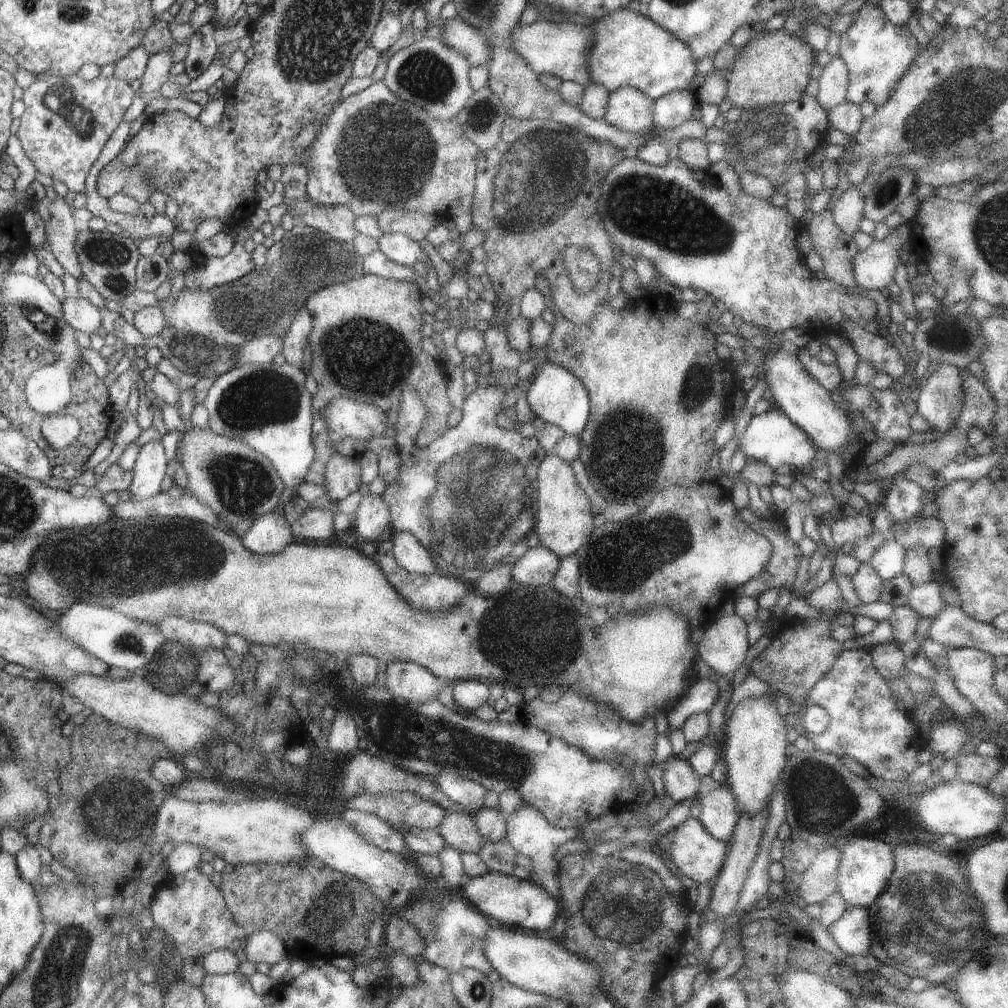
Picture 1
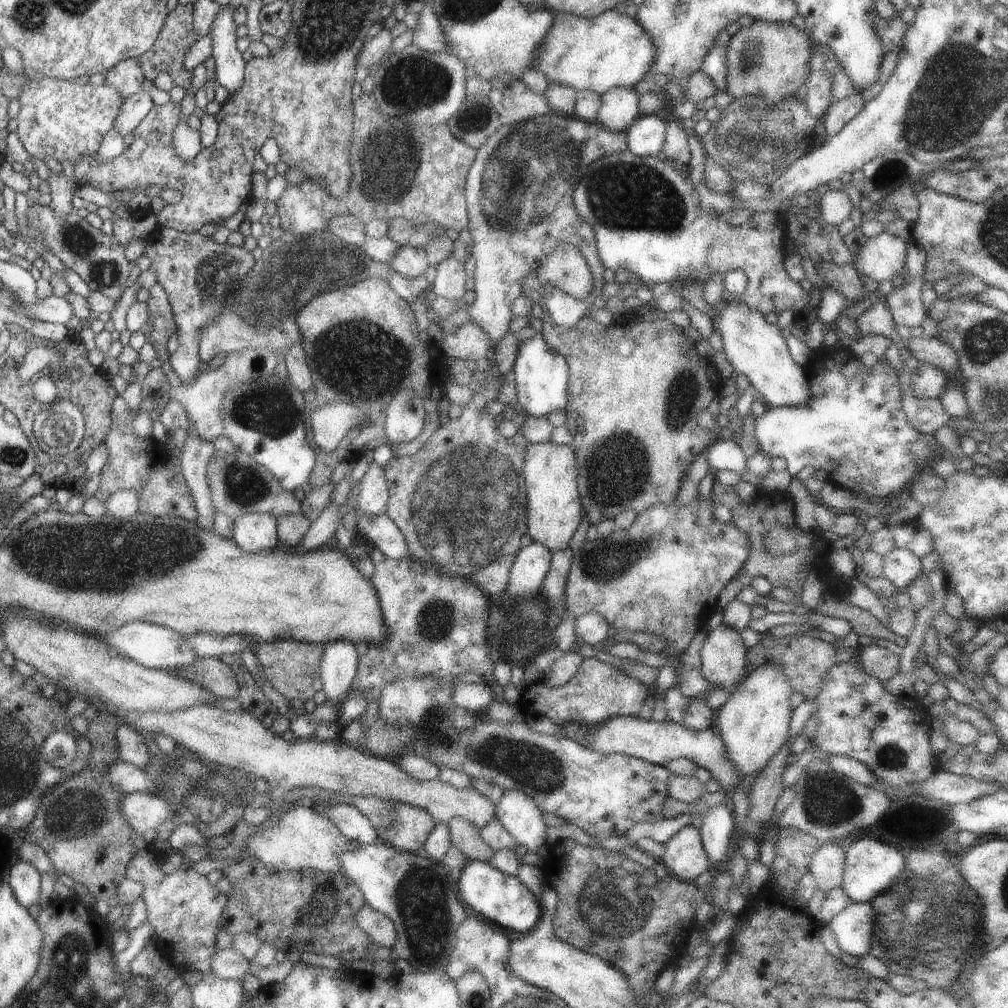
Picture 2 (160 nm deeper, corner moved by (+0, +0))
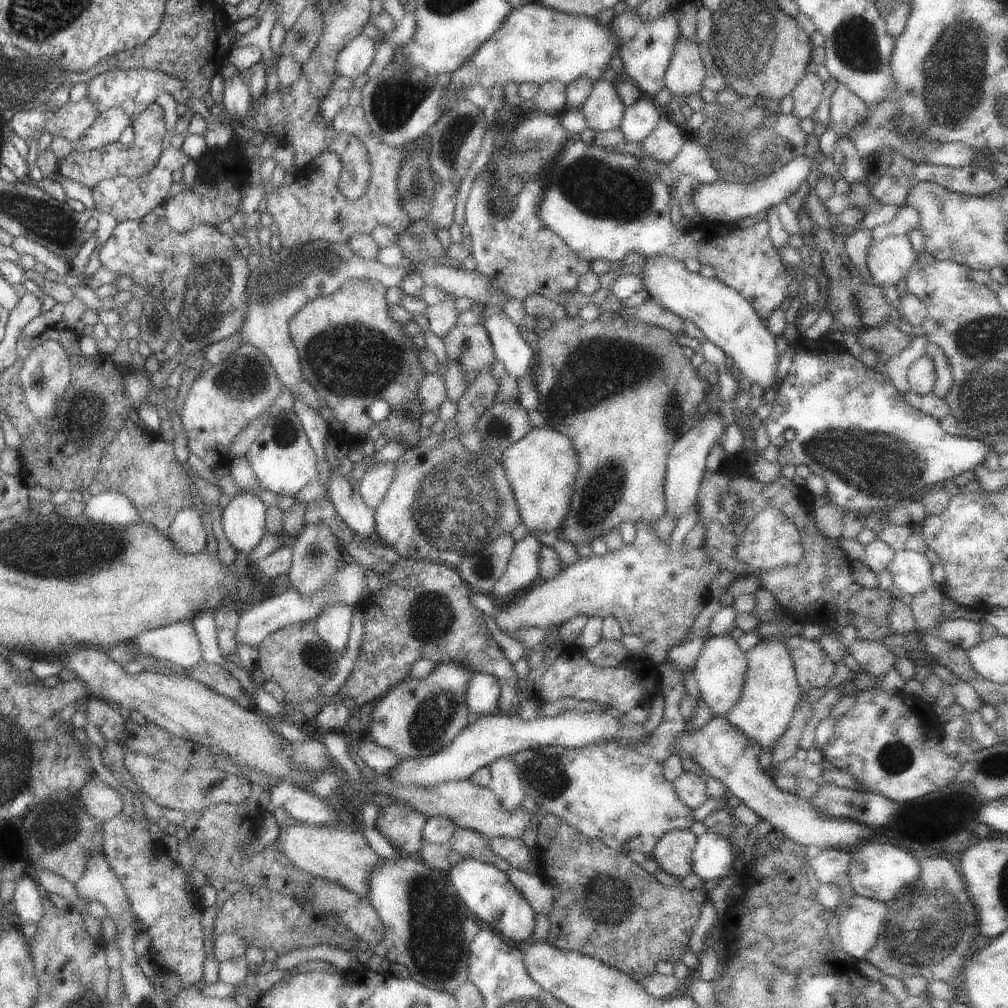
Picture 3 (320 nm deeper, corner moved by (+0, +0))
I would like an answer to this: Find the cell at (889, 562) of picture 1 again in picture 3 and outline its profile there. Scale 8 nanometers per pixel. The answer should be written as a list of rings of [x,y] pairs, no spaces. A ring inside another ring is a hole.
[[[908,548],[895,551],[888,564],[898,595],[911,594],[913,597],[934,584],[932,568],[925,554]]]

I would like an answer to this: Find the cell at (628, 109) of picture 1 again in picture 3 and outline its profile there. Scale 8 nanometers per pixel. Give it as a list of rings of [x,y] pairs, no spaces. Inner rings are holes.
[[[600,80],[592,86],[588,100],[582,104],[587,134],[590,130],[610,132],[619,129],[627,114],[627,106],[622,102],[614,83]]]

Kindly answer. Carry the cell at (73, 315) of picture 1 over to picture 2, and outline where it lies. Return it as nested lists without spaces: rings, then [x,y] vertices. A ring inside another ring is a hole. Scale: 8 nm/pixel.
[[[55,295],[39,299],[38,303],[34,305],[20,303],[20,306],[25,312],[30,312],[32,317],[38,321],[66,325],[66,322],[70,322],[74,318],[74,308],[70,306],[70,302],[66,298],[59,298]]]

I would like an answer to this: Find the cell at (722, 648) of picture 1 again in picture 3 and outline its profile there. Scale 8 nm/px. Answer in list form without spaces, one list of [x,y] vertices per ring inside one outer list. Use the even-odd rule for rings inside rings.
[[[709,636],[704,642],[700,656],[696,658],[692,671],[698,683],[704,703],[714,717],[726,717],[726,714],[740,700],[744,678],[748,670],[746,652],[738,646],[734,638],[727,636]]]

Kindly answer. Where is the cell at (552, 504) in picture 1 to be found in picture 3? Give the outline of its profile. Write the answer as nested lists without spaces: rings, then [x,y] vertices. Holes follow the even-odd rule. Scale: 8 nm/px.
[[[545,425],[532,428],[522,440],[503,450],[501,460],[515,488],[519,511],[523,514],[523,523],[529,533],[535,535],[562,530],[564,522],[568,520],[578,481],[576,472],[579,472],[574,446],[566,435]]]

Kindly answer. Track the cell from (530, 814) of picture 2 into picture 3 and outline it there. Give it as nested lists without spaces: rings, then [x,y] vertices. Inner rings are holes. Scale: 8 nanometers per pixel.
[[[502,756],[489,766],[492,772],[492,782],[488,787],[503,804],[504,810],[514,812],[523,808],[523,802],[527,795],[527,786],[518,776],[518,768],[511,756]]]

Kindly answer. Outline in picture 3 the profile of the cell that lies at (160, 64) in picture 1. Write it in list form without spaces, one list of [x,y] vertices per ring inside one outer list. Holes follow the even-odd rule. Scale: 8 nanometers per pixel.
[[[112,108],[111,110],[104,110],[99,118],[91,128],[86,138],[82,138],[80,142],[72,142],[72,150],[94,150],[94,148],[101,148],[106,144],[118,142],[122,132],[128,127],[133,126],[134,116],[120,110],[120,108]]]

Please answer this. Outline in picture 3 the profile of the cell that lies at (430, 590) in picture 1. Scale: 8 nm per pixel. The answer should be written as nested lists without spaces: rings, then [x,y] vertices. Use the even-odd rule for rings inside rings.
[[[400,557],[388,572],[379,577],[382,584],[379,592],[368,593],[362,599],[364,636],[354,670],[348,676],[346,684],[334,696],[352,697],[359,709],[368,703],[376,703],[388,690],[394,689],[400,682],[408,679],[416,661],[427,659],[436,664],[460,662],[460,666],[467,667],[473,675],[492,674],[500,684],[499,713],[518,715],[520,702],[522,698],[527,697],[527,693],[520,690],[513,665],[496,643],[496,634],[492,634],[492,626],[488,626],[488,614],[480,610],[480,606],[476,606],[476,598],[472,598],[476,592],[463,582],[460,570],[456,570],[456,566]]]

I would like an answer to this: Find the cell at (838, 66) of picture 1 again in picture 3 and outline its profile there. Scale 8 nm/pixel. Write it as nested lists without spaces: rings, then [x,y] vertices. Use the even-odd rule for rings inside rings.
[[[807,73],[798,86],[792,90],[794,99],[793,114],[798,119],[815,119],[816,108],[822,100],[825,83],[816,74]]]

